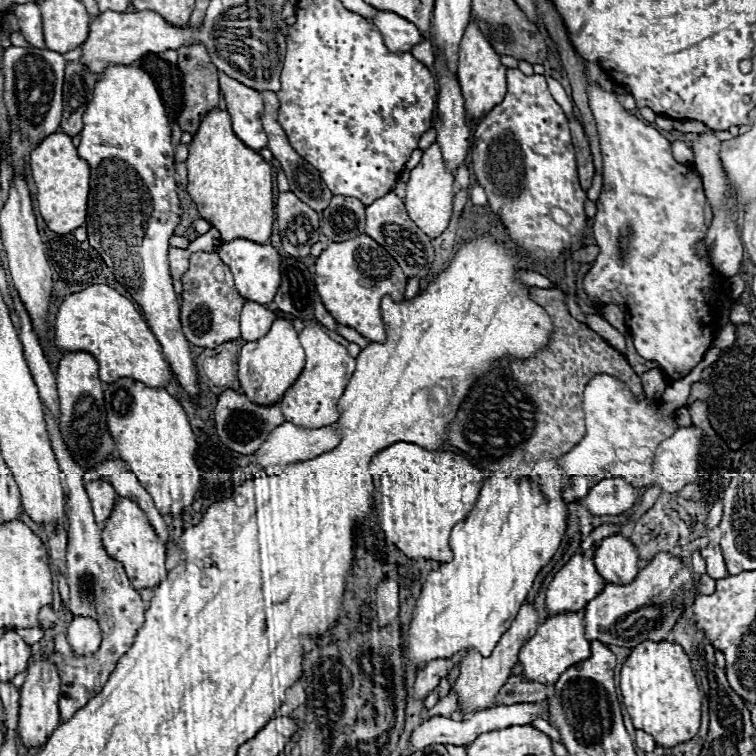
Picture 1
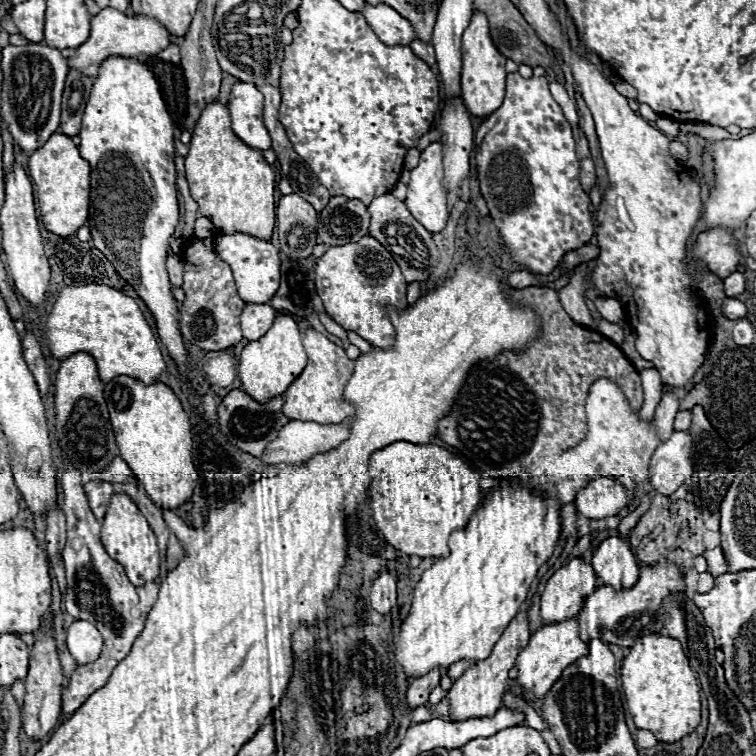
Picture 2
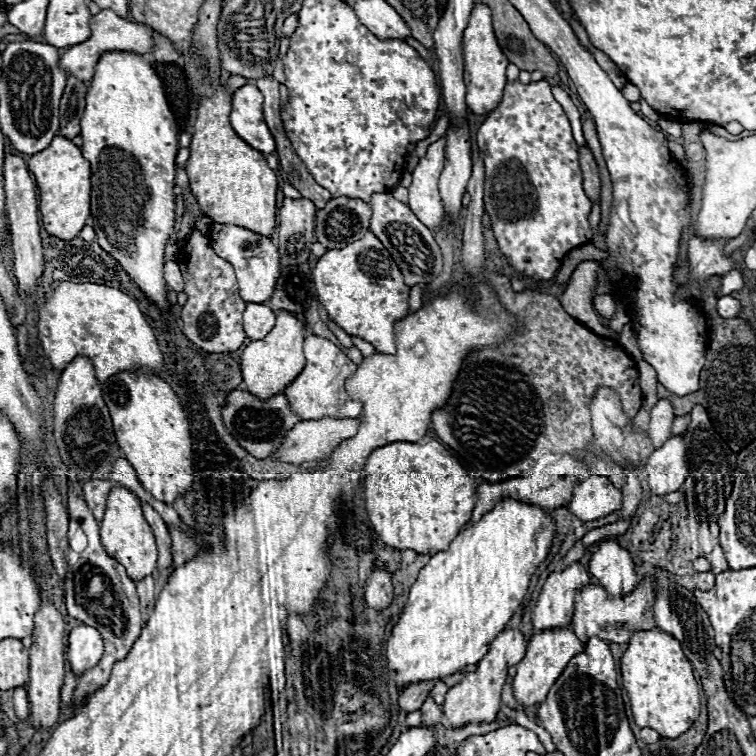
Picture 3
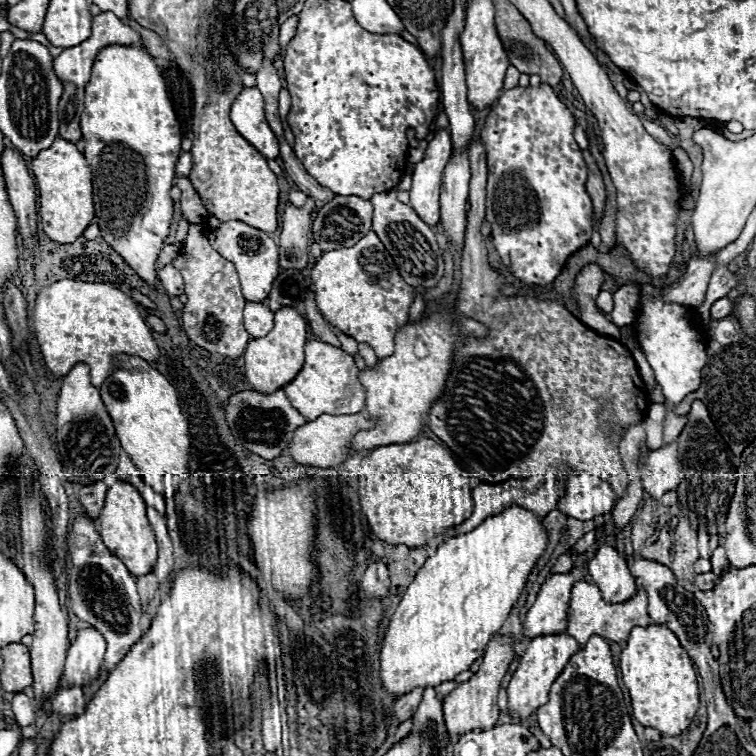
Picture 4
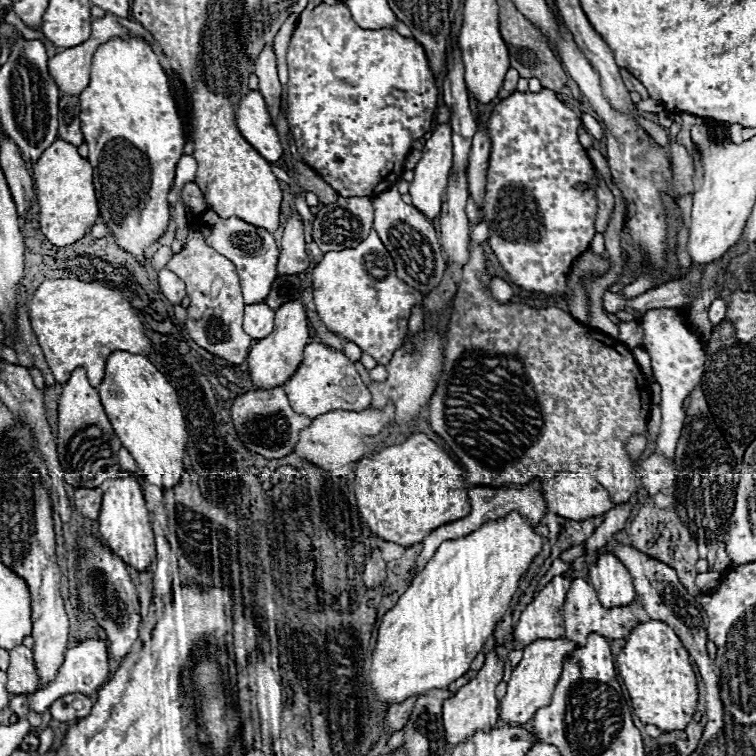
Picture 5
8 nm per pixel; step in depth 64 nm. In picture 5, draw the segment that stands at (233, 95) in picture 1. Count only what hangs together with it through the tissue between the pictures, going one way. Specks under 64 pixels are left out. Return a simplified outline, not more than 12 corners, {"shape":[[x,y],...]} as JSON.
{"shape":[[260,92],[236,110],[242,136],[268,160],[282,158],[282,142]]}

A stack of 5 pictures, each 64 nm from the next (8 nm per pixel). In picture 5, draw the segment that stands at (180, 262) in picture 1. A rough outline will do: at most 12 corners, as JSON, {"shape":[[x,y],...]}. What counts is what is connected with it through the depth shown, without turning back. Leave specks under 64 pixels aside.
{"shape":[[170,270],[158,272],[160,290],[170,304],[186,296],[184,282]]}

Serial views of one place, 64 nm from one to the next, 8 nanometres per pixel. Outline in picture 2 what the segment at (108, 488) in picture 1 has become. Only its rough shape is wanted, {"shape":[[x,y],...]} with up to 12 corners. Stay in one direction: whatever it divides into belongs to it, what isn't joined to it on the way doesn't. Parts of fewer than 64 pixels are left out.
{"shape":[[90,480],[84,484],[90,508],[98,520],[108,510],[114,486]]}

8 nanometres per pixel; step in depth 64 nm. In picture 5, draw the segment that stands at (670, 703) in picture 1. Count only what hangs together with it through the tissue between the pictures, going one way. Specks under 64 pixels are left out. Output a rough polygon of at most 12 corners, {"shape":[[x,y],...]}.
{"shape":[[666,622],[636,624],[616,656],[636,716],[686,728],[698,700]]}

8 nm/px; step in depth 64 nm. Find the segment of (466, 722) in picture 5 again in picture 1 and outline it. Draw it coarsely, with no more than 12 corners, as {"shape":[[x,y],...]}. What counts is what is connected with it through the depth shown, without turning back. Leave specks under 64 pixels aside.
{"shape":[[522,604],[492,656],[466,654],[452,686],[462,716],[496,706],[518,650],[536,634]]}

